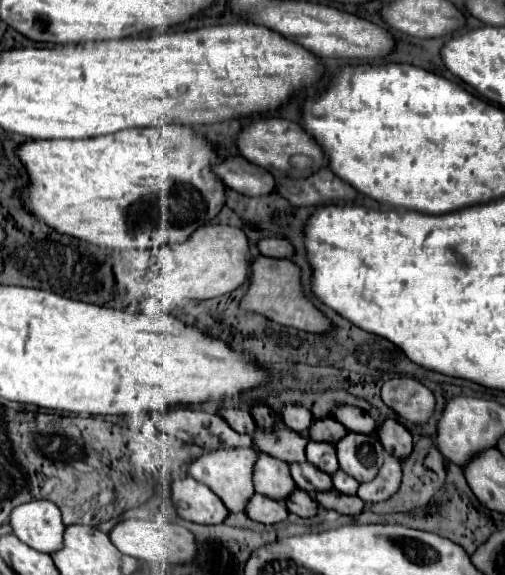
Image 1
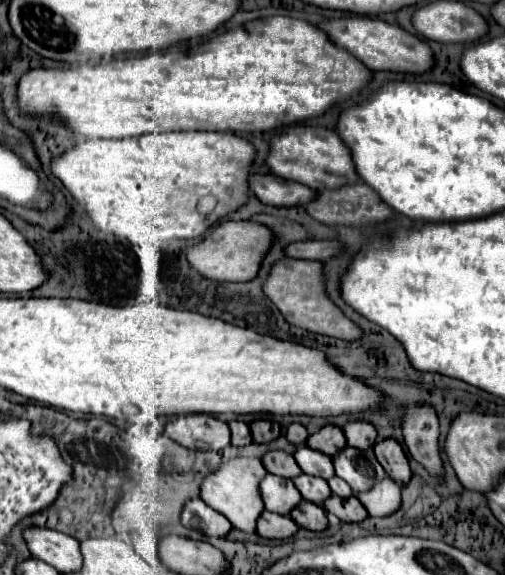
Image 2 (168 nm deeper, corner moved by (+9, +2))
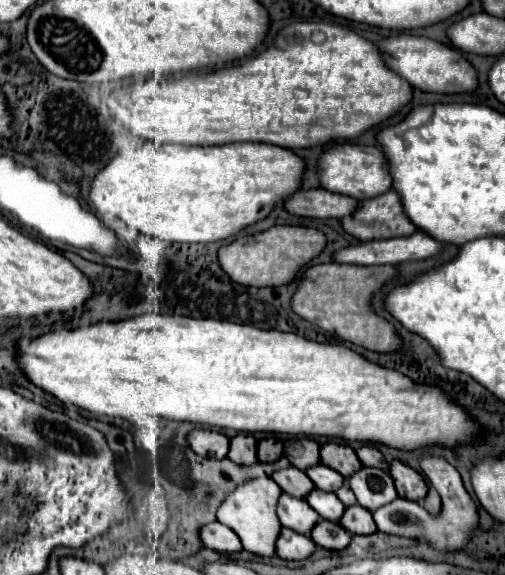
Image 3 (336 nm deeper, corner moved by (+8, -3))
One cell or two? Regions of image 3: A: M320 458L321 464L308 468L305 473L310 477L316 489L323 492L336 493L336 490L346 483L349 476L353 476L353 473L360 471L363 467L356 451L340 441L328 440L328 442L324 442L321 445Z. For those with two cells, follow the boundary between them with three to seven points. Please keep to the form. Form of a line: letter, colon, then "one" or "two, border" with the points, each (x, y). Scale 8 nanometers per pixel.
A: two, border (321, 464), (323, 463), (335, 469), (345, 479)

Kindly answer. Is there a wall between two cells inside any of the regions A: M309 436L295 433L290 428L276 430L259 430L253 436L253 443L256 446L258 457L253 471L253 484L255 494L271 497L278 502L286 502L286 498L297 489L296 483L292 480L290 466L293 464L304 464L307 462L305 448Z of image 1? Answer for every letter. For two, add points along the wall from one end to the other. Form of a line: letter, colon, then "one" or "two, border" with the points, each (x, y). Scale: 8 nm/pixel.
A: two, border (258, 452), (264, 452), (276, 459), (282, 460), (289, 466)

